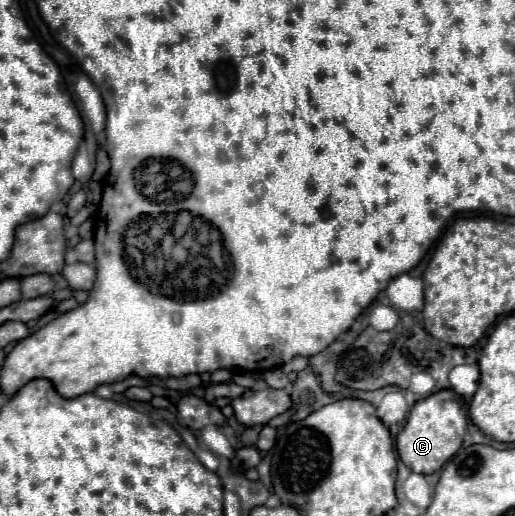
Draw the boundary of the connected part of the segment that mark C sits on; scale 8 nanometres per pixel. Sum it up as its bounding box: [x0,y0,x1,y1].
[396,389,466,473]

